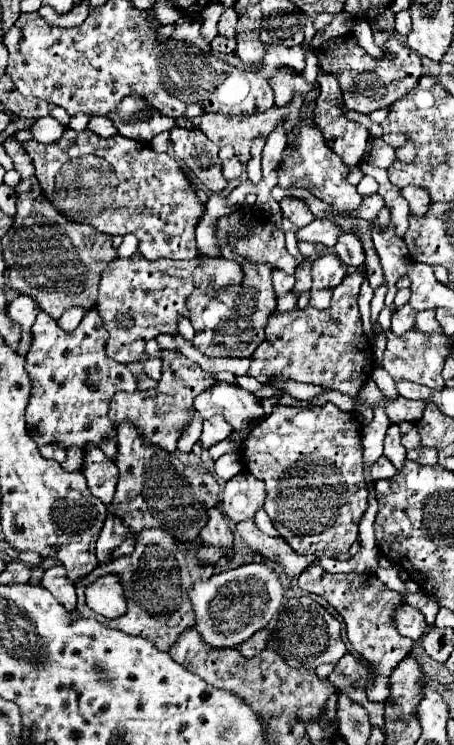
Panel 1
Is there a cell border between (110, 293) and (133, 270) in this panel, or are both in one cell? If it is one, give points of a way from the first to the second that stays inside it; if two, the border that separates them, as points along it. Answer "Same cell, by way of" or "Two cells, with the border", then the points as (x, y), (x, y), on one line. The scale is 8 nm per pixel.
Same cell, by way of (118, 277)

